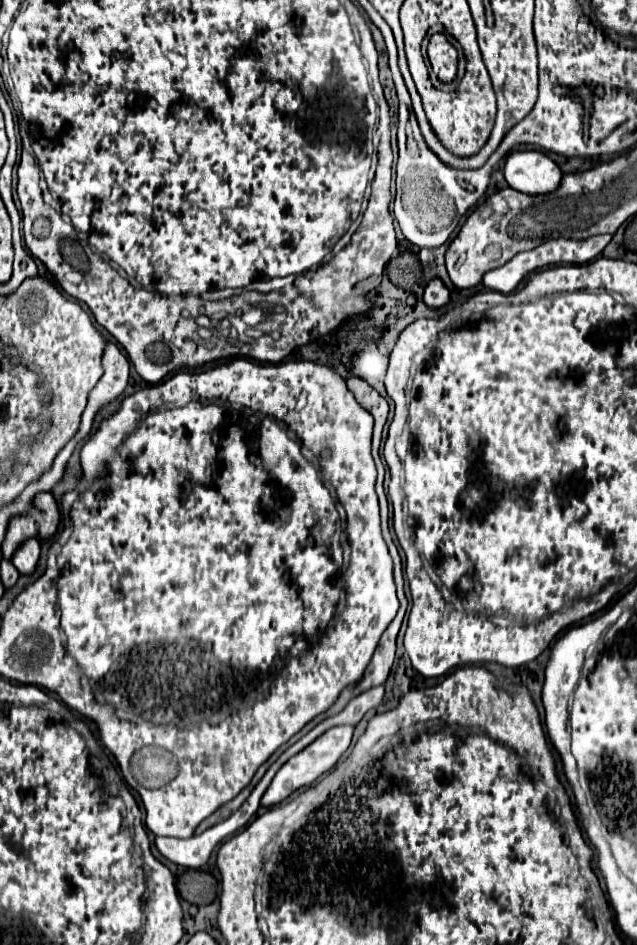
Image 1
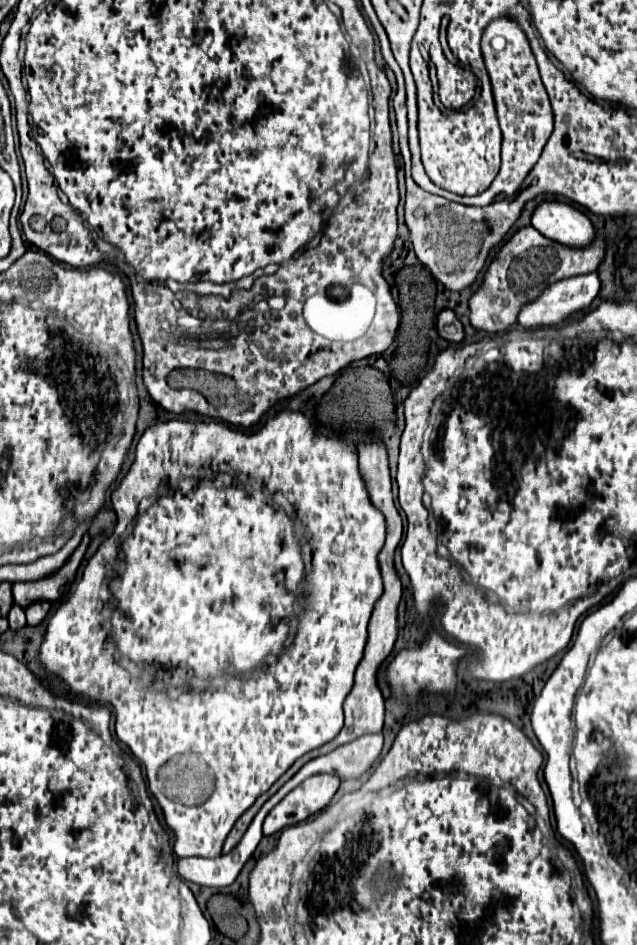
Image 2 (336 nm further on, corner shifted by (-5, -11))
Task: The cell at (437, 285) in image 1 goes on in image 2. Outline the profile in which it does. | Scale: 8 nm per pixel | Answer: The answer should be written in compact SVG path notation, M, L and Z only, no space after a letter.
M446 309L438 315L438 333L442 339L450 341L450 343L460 343L464 339L464 329L462 329L462 323L458 321L458 317L454 315L454 311Z

